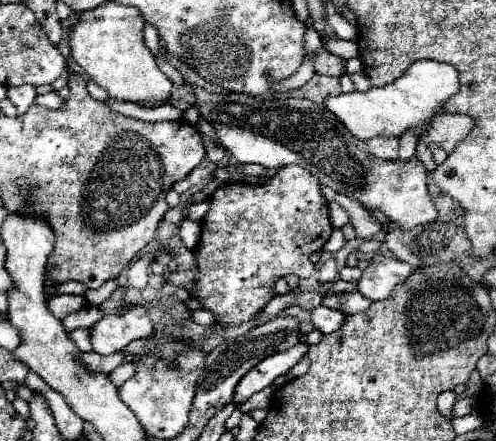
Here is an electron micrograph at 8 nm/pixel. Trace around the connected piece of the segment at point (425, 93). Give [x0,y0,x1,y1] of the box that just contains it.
[324,60,458,140]

